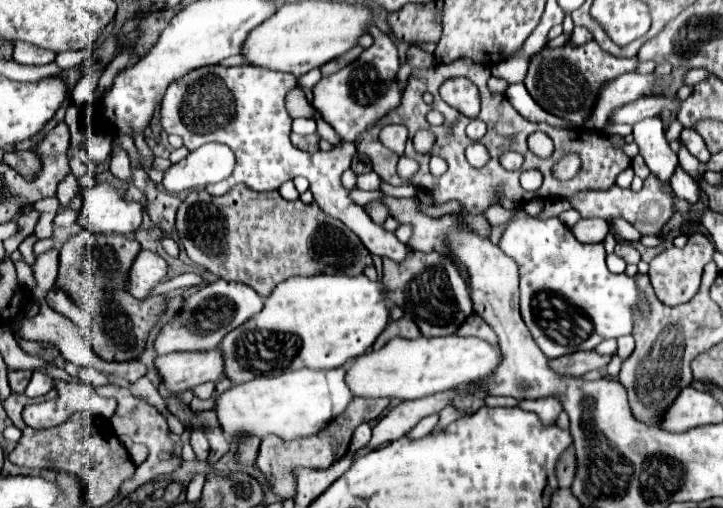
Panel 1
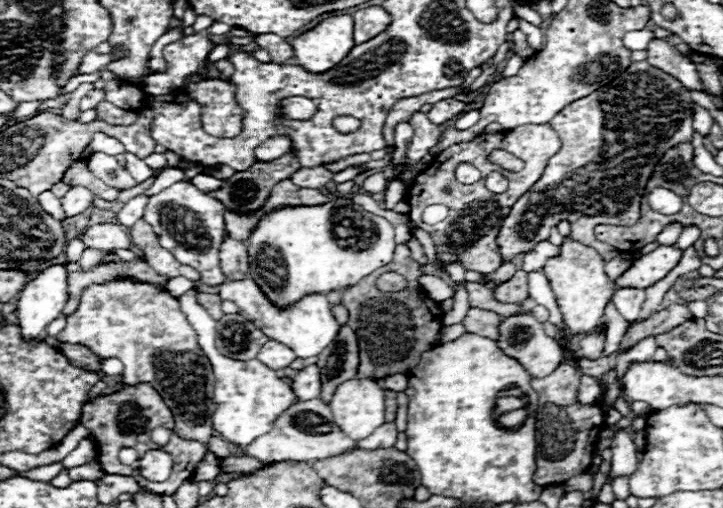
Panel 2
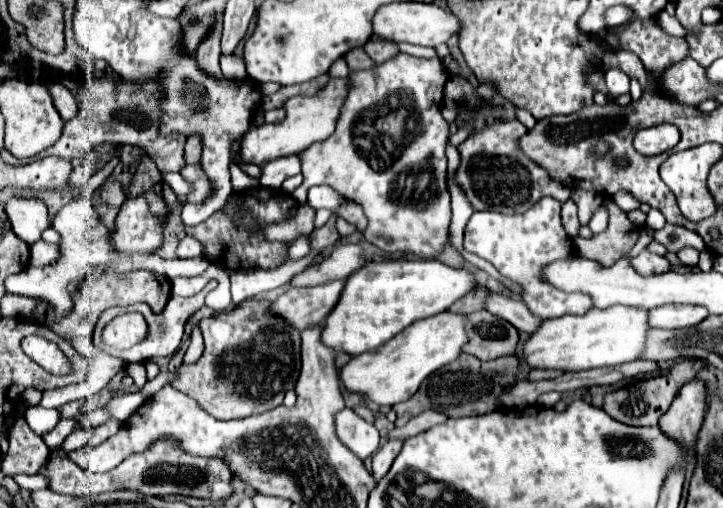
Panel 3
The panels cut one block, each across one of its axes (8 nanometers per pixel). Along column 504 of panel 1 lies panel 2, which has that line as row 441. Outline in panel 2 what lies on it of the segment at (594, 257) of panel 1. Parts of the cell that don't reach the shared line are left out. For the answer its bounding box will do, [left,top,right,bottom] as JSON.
[180,290,298,454]

